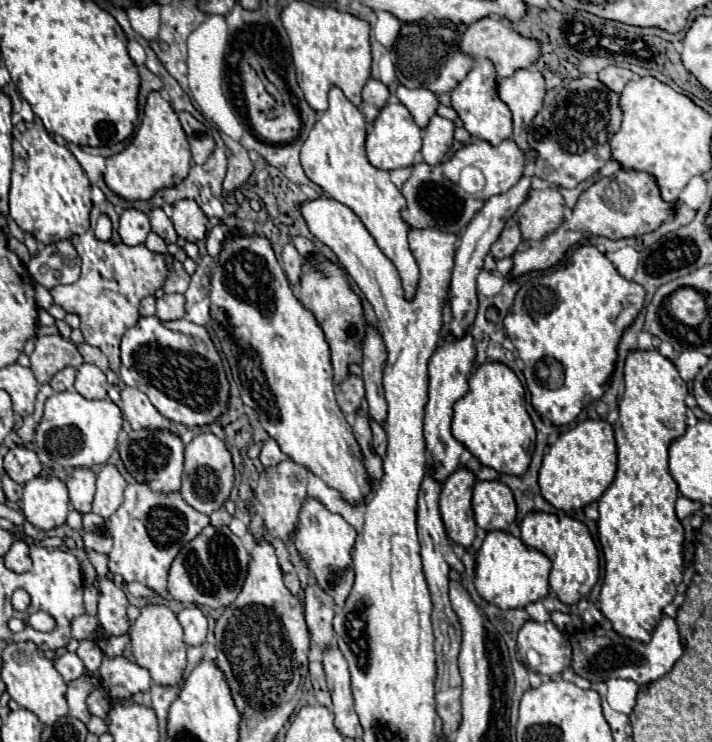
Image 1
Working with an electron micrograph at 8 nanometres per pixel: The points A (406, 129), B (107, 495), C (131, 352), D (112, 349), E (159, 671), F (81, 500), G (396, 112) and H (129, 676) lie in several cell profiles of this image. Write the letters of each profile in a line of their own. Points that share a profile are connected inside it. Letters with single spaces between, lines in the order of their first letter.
A G
B
C
D
E
F
H

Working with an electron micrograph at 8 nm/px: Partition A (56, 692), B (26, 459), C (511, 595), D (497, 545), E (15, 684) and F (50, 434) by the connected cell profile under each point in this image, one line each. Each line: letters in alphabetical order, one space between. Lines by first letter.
A E
B
C D
F

